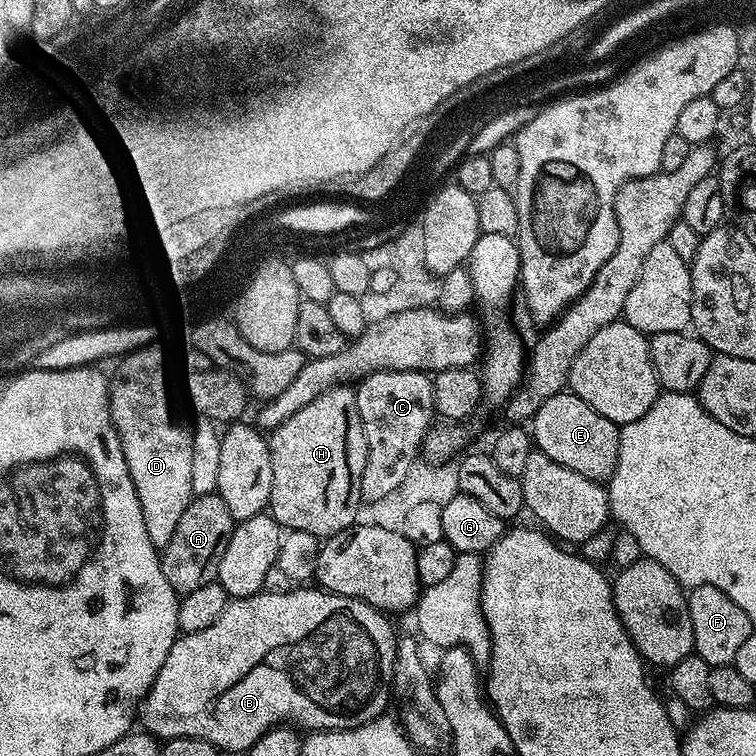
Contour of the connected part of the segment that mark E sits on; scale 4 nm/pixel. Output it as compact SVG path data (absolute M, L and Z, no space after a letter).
M565 390L554 394L554 398L546 398L530 421L530 431L535 447L554 458L554 462L591 480L612 479L618 462L620 428L610 418L602 418L598 410L586 406L573 392Z

